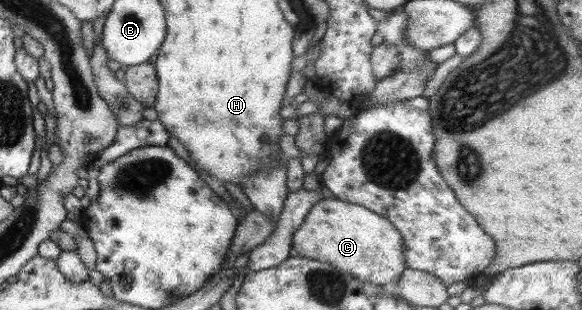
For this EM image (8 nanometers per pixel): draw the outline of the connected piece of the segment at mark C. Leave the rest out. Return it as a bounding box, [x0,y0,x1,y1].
[290,196,405,287]

